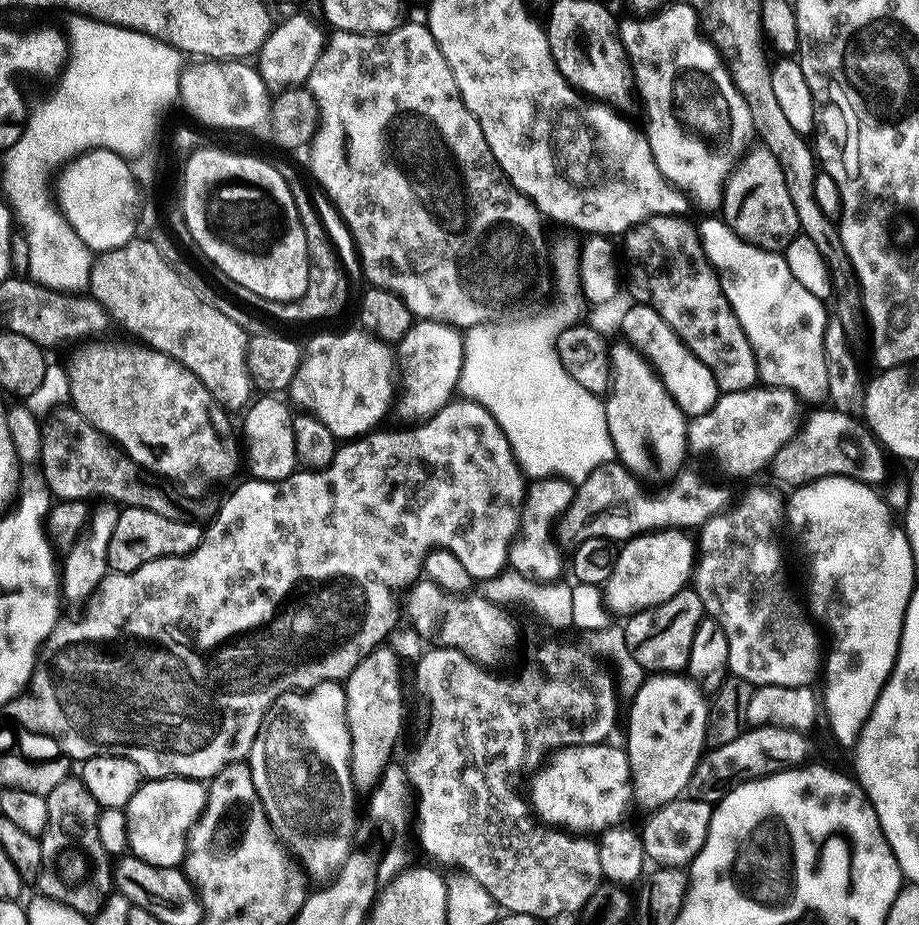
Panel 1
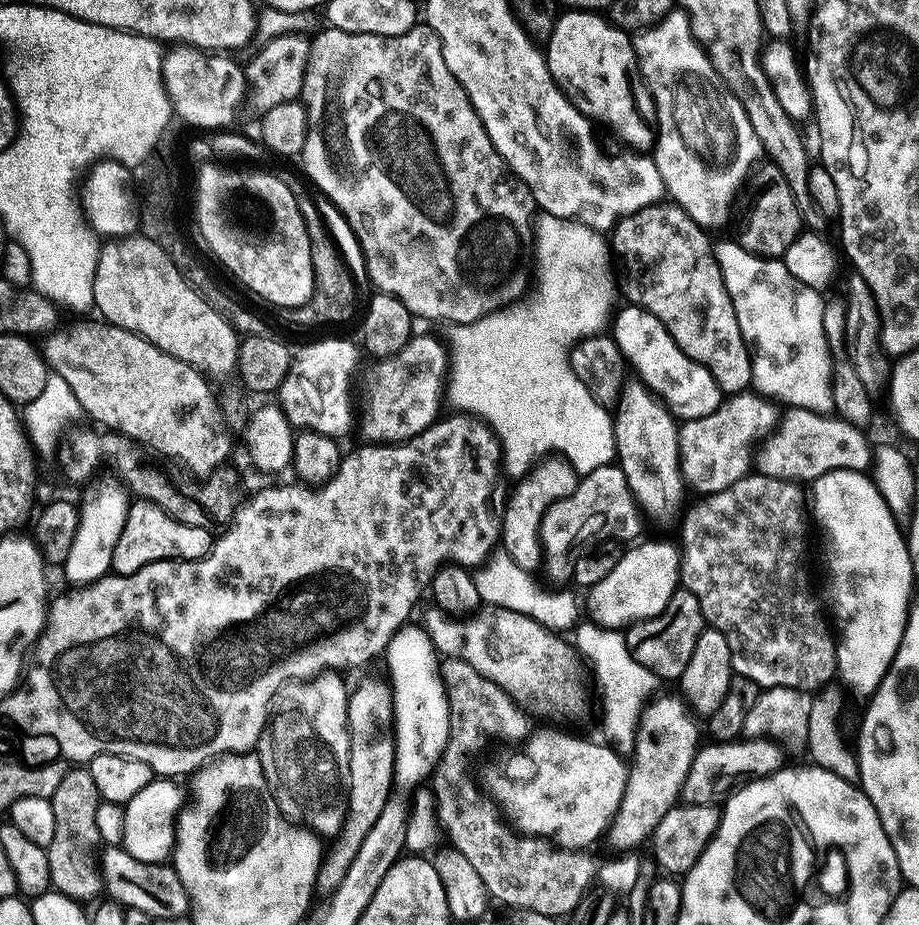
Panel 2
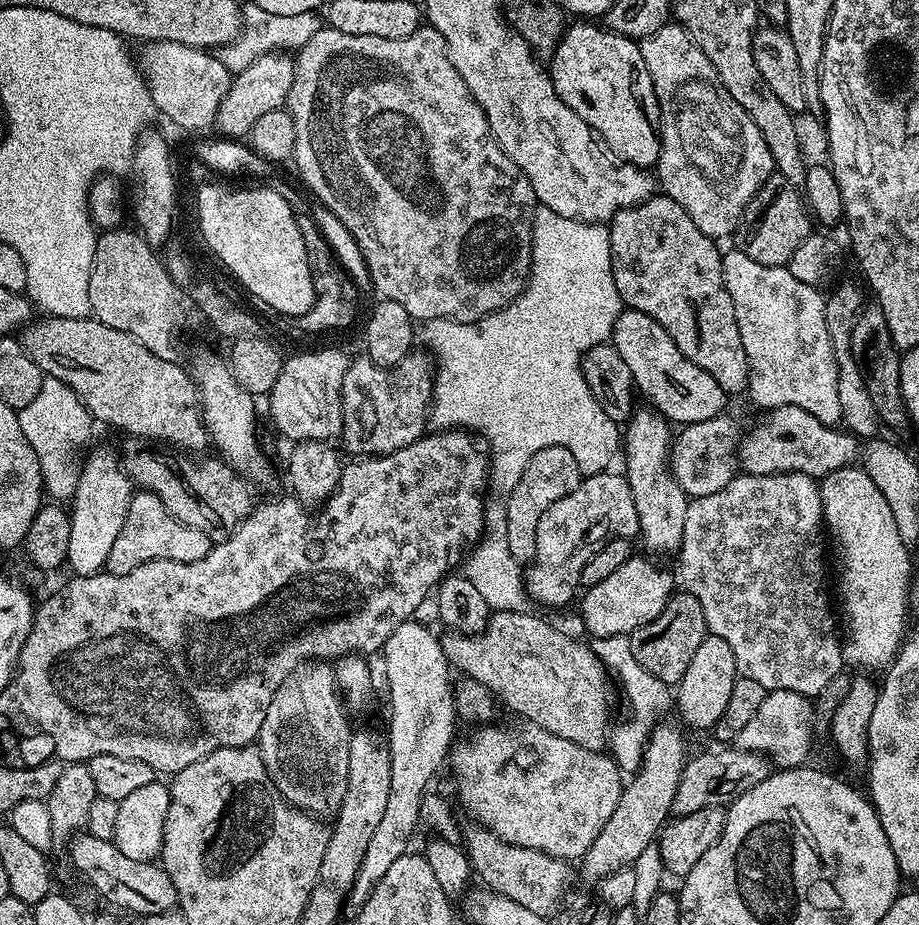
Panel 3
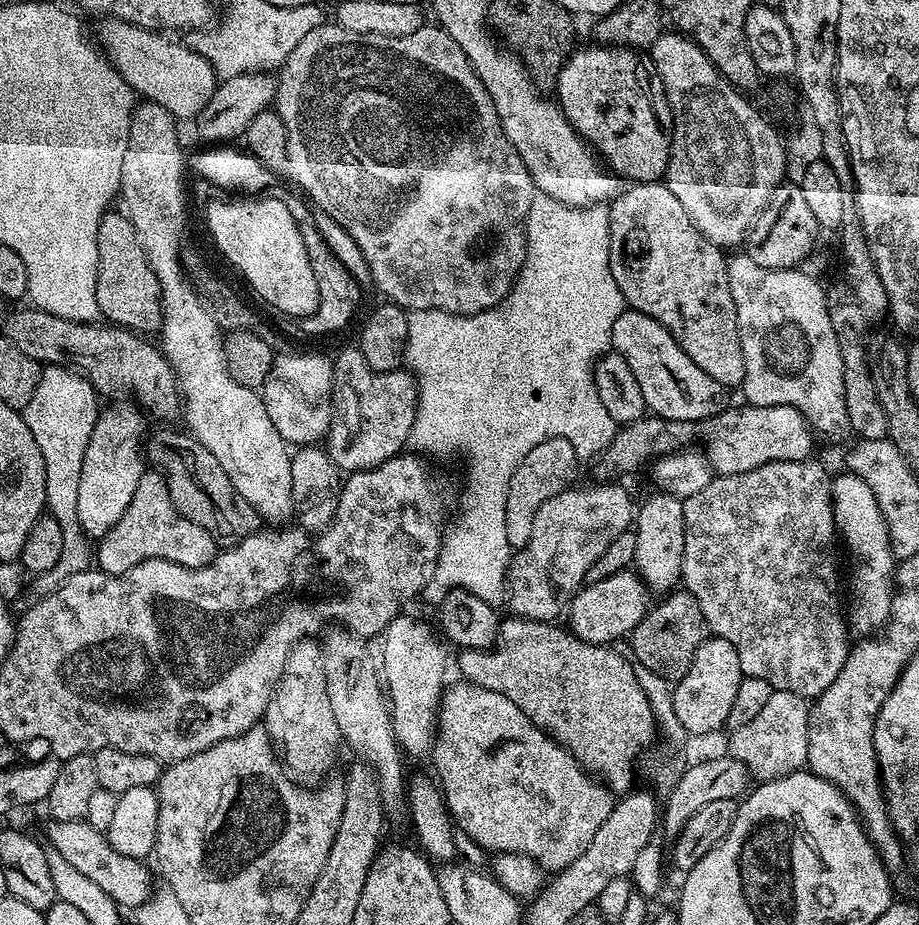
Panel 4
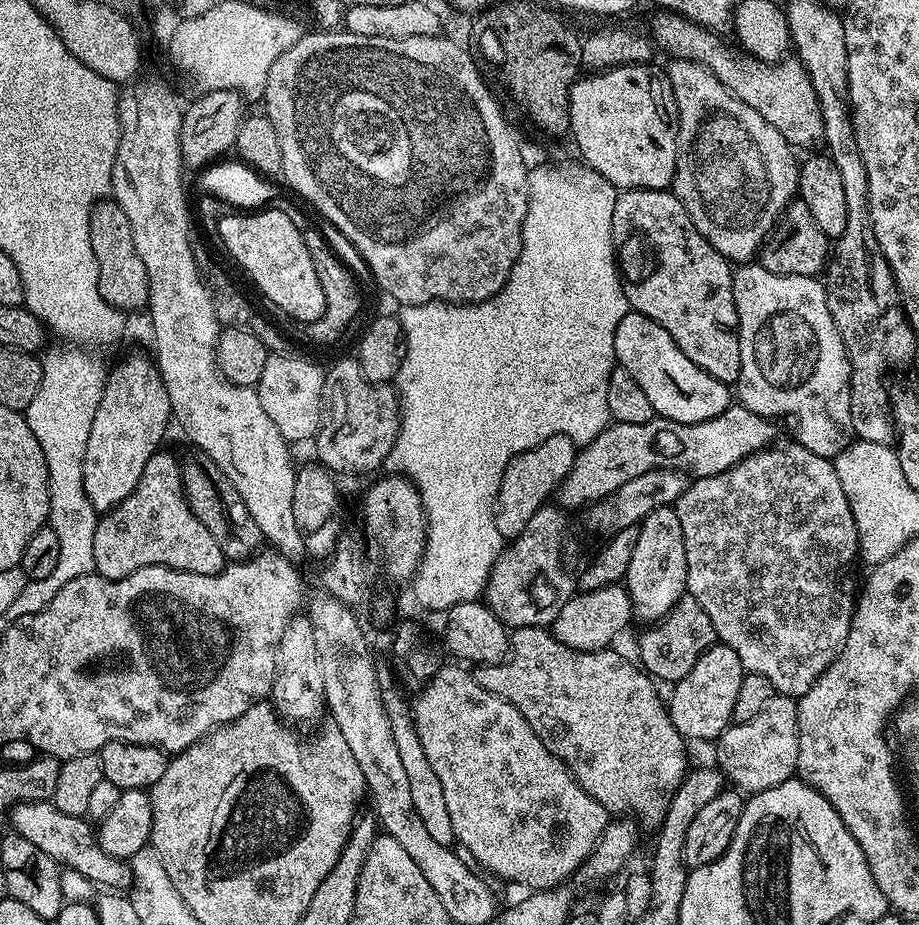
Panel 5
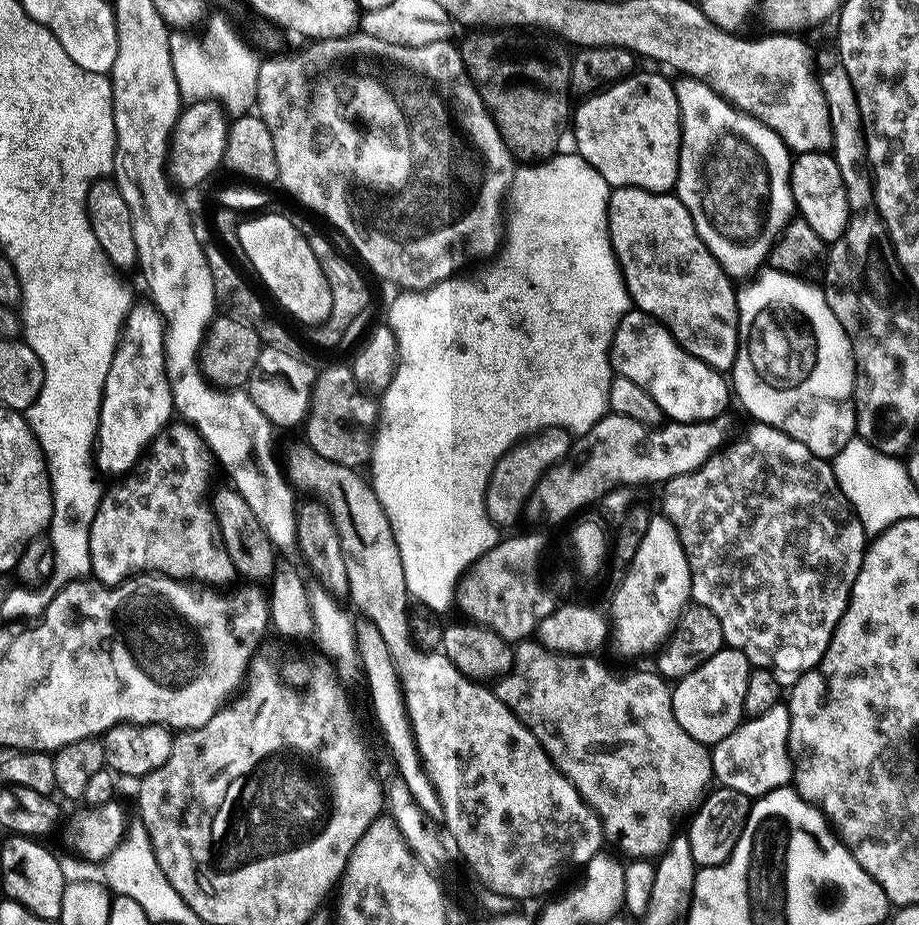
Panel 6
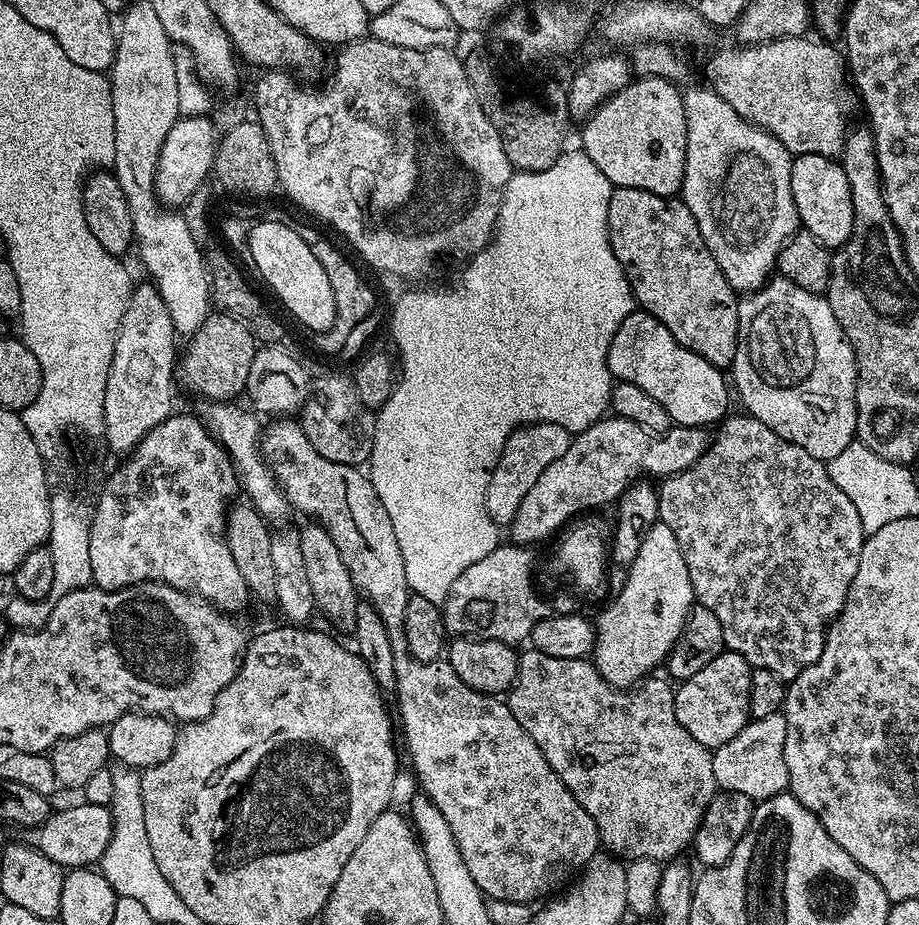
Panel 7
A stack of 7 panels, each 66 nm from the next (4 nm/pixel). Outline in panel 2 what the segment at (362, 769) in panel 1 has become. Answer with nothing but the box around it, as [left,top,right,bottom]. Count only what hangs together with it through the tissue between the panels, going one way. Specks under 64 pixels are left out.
[316,676,395,893]

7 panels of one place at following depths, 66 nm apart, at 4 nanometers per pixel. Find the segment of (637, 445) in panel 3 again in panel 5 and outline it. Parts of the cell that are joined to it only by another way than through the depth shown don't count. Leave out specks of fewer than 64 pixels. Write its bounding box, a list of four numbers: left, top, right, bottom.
[626,506,688,622]

